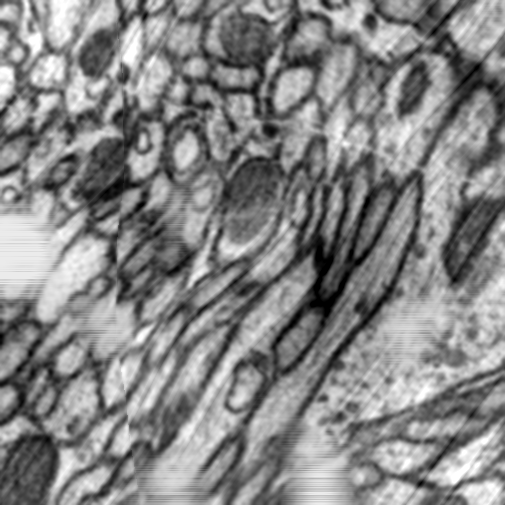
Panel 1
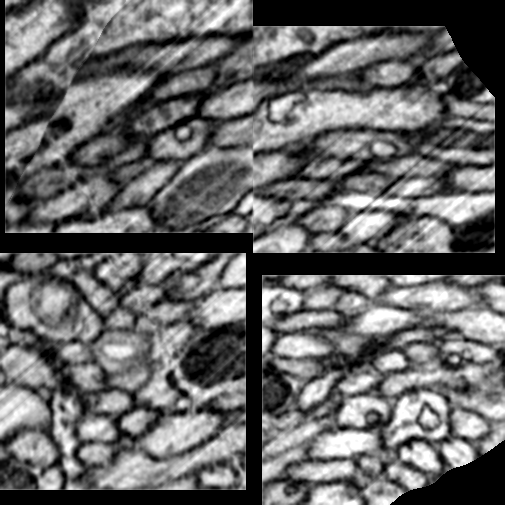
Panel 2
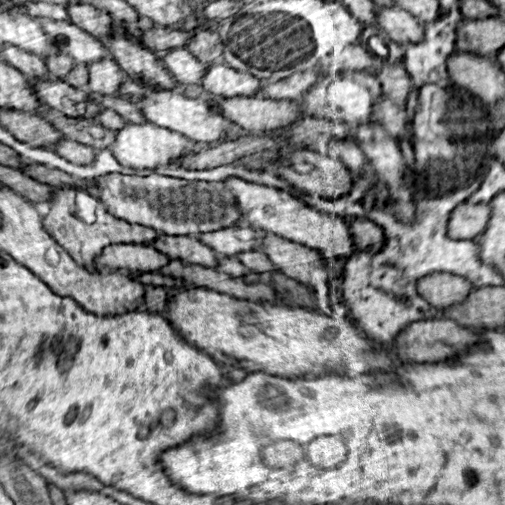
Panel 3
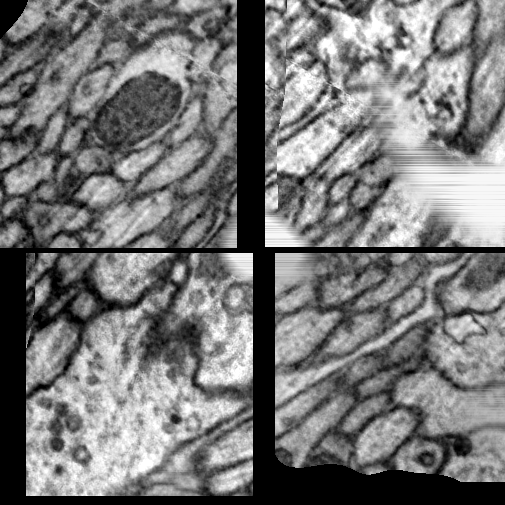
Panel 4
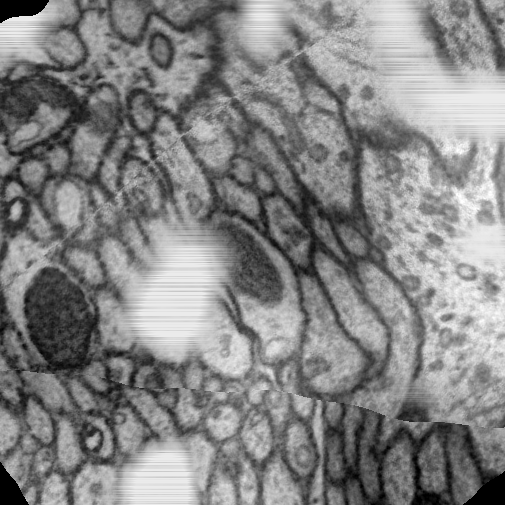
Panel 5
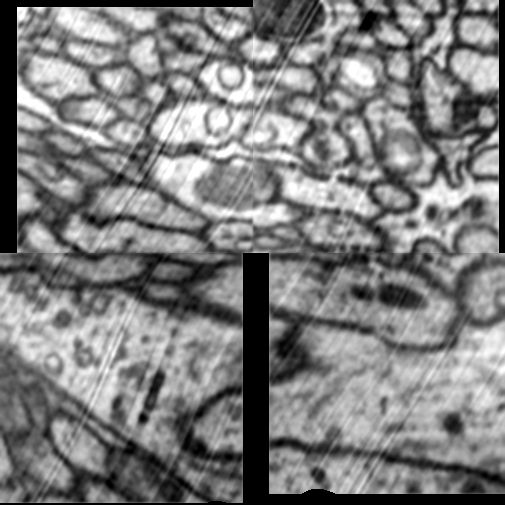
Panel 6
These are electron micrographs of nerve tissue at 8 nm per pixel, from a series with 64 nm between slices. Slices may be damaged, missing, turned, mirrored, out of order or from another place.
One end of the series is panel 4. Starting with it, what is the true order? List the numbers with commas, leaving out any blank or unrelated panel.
4, 3, 5, 6, 2, 1

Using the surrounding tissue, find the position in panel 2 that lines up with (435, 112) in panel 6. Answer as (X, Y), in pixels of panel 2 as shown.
(41, 354)

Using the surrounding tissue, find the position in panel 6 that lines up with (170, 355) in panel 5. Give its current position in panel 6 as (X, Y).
(200, 69)

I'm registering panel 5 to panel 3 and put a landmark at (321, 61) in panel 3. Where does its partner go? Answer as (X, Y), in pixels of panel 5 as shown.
(57, 262)

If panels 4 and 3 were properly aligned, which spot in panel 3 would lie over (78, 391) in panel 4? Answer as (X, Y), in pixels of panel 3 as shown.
(92, 342)

